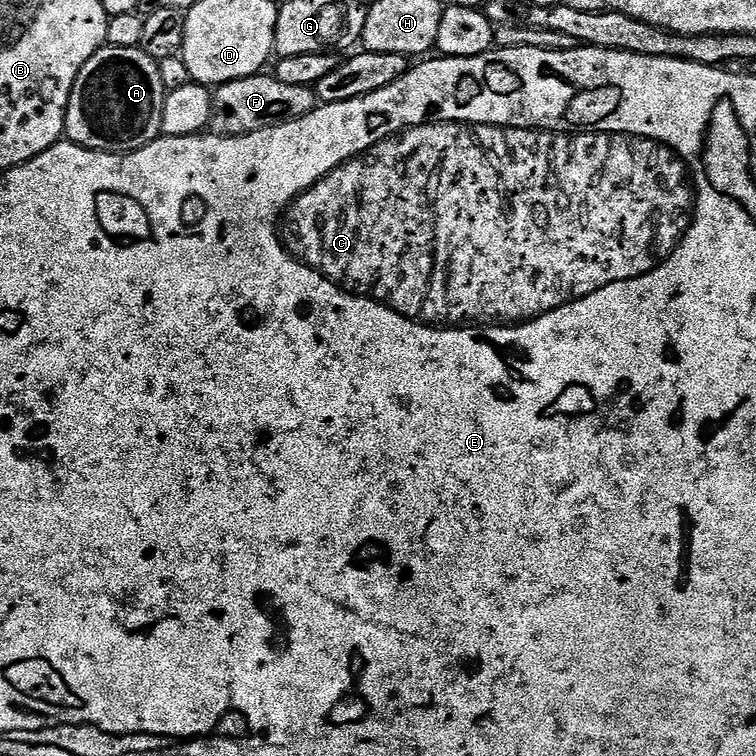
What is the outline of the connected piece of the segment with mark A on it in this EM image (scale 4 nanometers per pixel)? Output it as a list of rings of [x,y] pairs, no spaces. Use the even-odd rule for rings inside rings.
[[[105,46],[82,66],[72,87],[64,119],[64,136],[95,152],[123,154],[160,139],[165,98],[158,61],[138,48]]]

